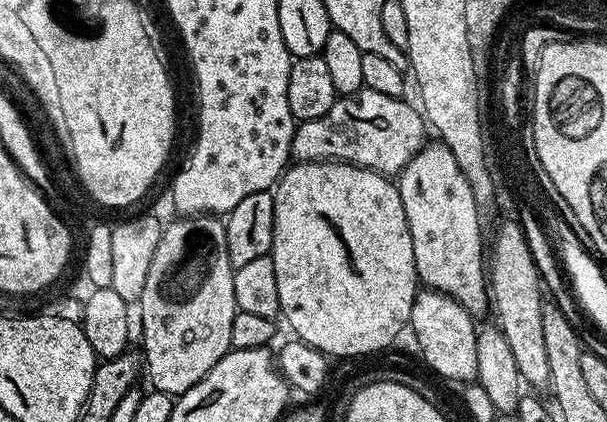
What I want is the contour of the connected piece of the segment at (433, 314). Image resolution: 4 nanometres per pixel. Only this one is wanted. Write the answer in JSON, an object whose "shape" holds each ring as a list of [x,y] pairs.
{"shape":[[[431,288],[421,289],[417,293],[410,319],[410,331],[416,337],[416,346],[420,349],[425,364],[434,373],[458,384],[471,383],[475,379],[478,368],[478,326],[472,322],[475,322],[473,315],[450,296]]]}

